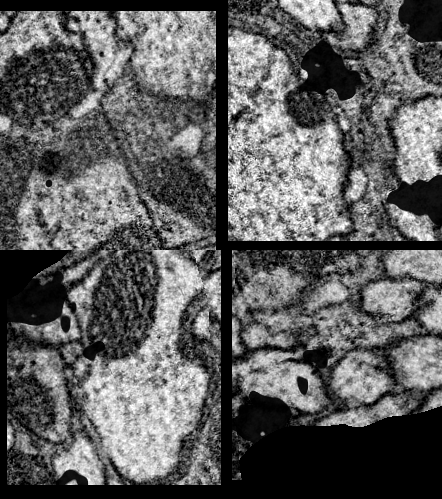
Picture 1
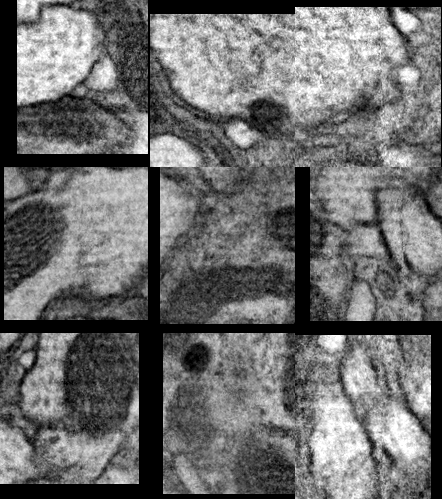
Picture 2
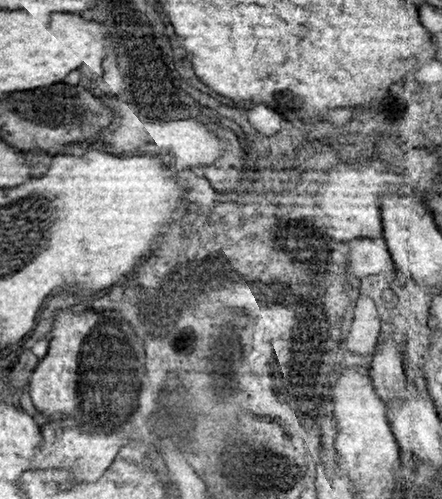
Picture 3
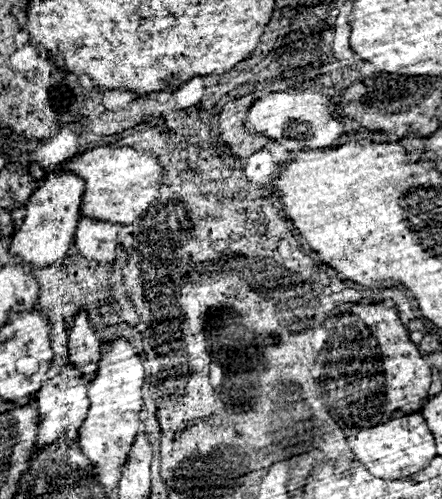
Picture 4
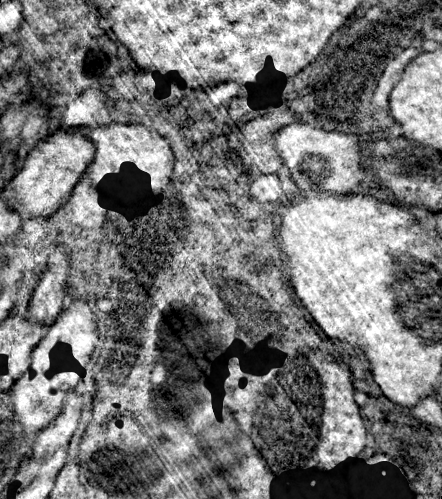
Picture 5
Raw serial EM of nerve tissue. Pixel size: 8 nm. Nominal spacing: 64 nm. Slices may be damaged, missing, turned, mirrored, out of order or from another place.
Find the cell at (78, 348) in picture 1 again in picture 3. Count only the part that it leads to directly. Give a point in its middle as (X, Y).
(38, 161)

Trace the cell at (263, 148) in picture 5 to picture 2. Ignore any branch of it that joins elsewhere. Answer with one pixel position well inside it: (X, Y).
(219, 171)

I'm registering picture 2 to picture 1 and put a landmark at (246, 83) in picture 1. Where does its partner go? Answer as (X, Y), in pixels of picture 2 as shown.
(226, 71)

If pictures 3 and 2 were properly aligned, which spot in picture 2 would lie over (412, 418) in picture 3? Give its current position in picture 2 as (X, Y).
(384, 414)

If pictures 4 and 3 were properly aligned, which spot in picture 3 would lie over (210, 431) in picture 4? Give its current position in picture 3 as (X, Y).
(253, 430)

